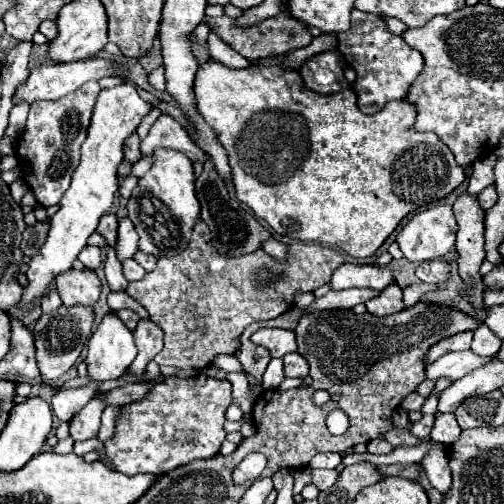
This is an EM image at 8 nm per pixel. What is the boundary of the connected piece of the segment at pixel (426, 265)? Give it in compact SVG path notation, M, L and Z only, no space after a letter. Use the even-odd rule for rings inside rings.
M442 258L430 260L430 262L422 262L416 268L416 276L426 282L426 284L442 284L450 278L450 264Z

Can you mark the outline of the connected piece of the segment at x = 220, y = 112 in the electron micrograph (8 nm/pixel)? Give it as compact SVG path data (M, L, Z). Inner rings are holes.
M208 60L202 64L196 72L196 82L194 82L194 92L198 100L198 110L206 118L206 122L216 130L220 144L226 148L230 166L232 166L232 182L236 188L236 196L240 202L248 204L258 218L262 218L270 228L274 228L280 236L288 236L290 240L300 240L300 242L318 242L326 246L336 246L344 250L346 254L354 258L370 258L374 252L384 244L384 240L396 230L402 218L406 218L410 212L424 208L436 200L446 198L450 192L454 192L462 182L464 182L464 168L454 160L452 150L432 132L418 132L414 128L416 120L416 108L410 104L406 98L392 100L380 110L378 114L364 114L356 106L356 94L350 88L344 88L340 92L322 96L316 92L308 92L302 86L302 76L296 70L284 68L284 66L264 66L264 64L254 64L244 70L232 70L220 62Z

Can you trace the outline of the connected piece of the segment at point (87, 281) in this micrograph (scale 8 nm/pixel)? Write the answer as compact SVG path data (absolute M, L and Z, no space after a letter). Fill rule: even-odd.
M68 270L56 276L56 288L66 306L96 304L100 296L100 280L94 270Z

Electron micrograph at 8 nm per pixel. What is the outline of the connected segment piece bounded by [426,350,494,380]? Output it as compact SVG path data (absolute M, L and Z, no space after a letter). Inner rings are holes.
M464 350L464 352L450 352L448 356L442 356L440 360L436 360L436 364L428 364L426 368L426 378L430 380L438 380L440 376L458 380L462 376L466 376L468 372L488 364L494 356L478 356L472 350Z

